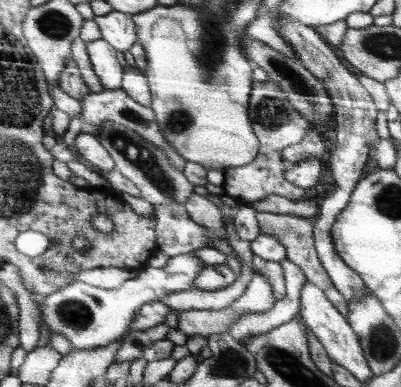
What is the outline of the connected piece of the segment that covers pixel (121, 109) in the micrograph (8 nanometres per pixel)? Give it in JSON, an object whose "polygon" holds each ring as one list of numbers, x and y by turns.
{"polygon":[[123,88,116,90,110,89,103,93,94,92,92,95,88,95,86,99,82,99,81,103,84,106,83,118,88,120,94,127,101,127,101,125,109,119,126,125,126,127,137,131,141,136,149,139,153,144,161,147,162,151,166,151,166,153,168,153,166,157,170,157,170,161,172,161,174,167,177,167,183,173,188,160,186,160,186,158,167,140,165,132,162,131,161,125,157,120,156,110,152,106,148,107,142,105,142,103,133,99,132,95]]}

